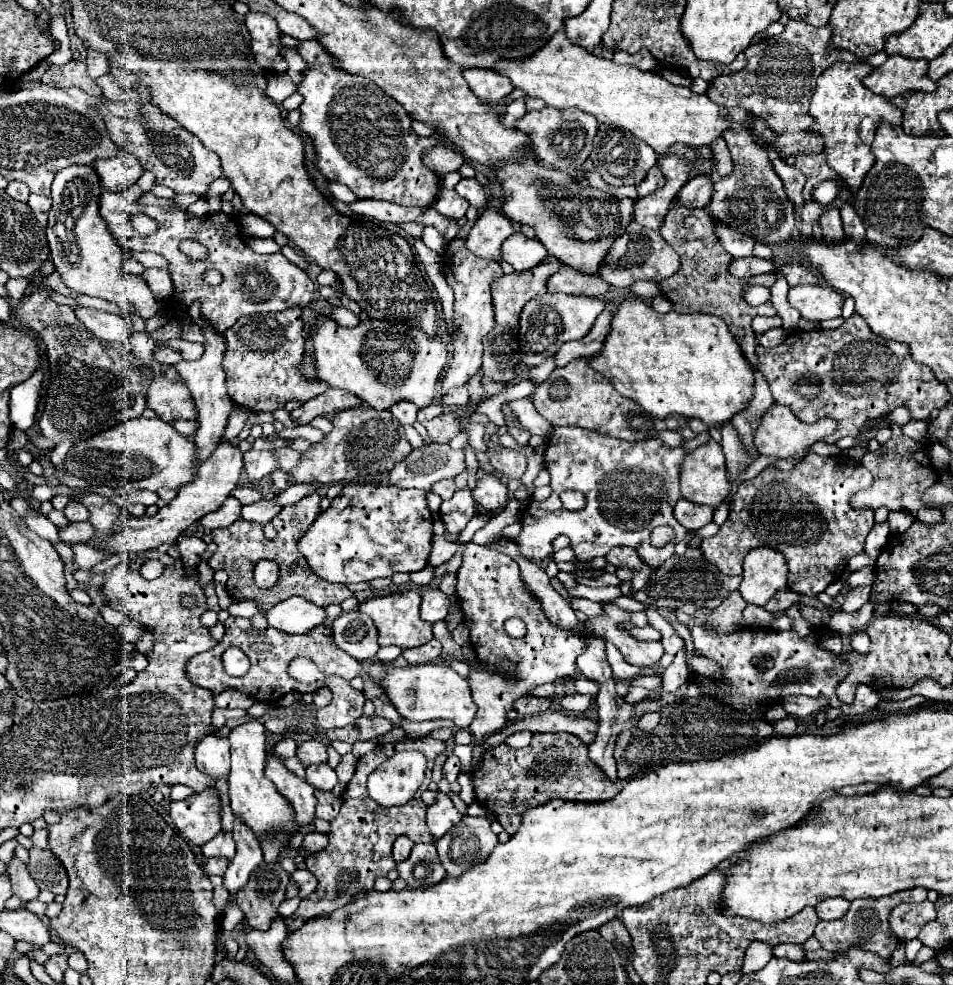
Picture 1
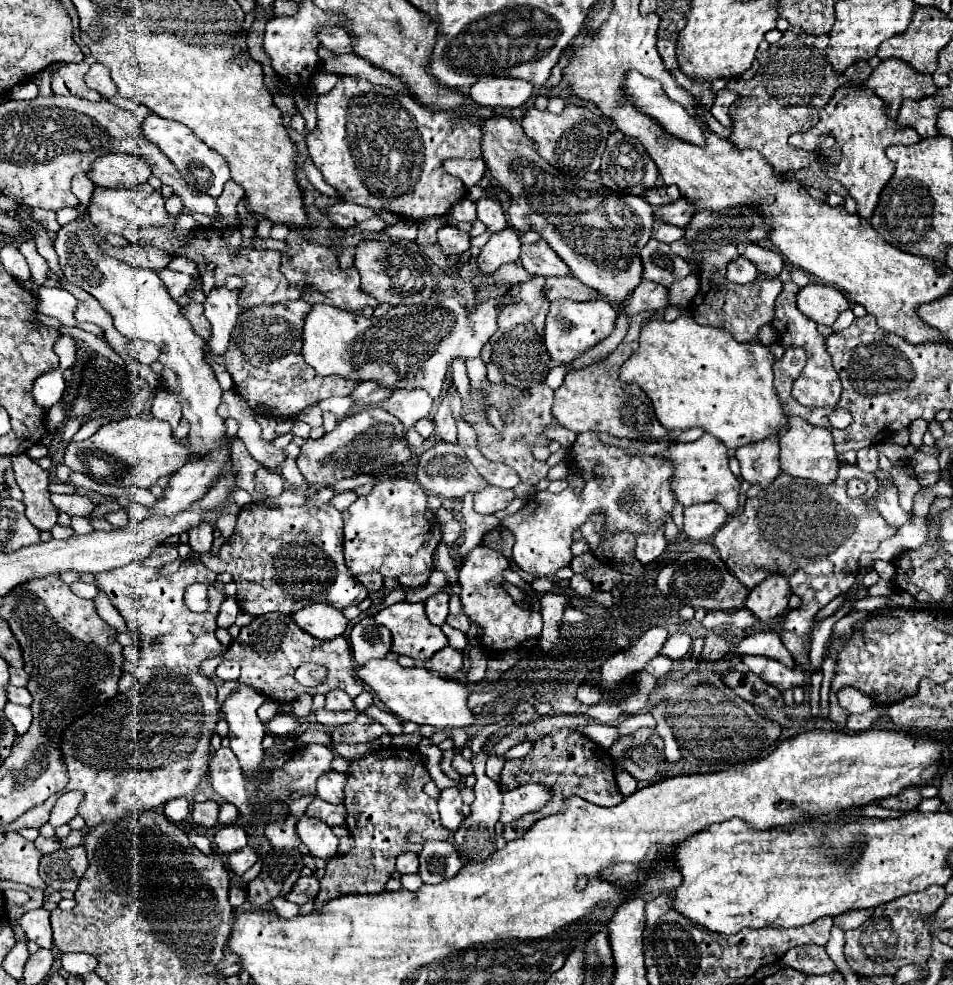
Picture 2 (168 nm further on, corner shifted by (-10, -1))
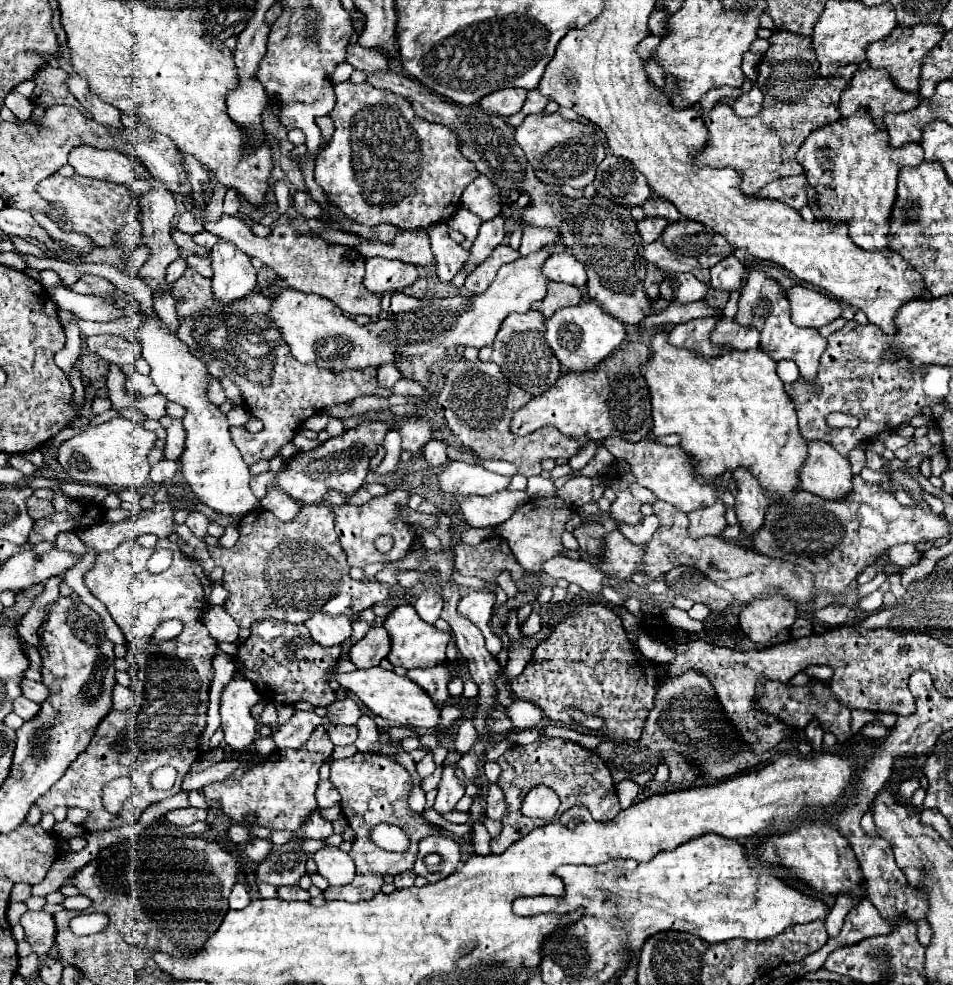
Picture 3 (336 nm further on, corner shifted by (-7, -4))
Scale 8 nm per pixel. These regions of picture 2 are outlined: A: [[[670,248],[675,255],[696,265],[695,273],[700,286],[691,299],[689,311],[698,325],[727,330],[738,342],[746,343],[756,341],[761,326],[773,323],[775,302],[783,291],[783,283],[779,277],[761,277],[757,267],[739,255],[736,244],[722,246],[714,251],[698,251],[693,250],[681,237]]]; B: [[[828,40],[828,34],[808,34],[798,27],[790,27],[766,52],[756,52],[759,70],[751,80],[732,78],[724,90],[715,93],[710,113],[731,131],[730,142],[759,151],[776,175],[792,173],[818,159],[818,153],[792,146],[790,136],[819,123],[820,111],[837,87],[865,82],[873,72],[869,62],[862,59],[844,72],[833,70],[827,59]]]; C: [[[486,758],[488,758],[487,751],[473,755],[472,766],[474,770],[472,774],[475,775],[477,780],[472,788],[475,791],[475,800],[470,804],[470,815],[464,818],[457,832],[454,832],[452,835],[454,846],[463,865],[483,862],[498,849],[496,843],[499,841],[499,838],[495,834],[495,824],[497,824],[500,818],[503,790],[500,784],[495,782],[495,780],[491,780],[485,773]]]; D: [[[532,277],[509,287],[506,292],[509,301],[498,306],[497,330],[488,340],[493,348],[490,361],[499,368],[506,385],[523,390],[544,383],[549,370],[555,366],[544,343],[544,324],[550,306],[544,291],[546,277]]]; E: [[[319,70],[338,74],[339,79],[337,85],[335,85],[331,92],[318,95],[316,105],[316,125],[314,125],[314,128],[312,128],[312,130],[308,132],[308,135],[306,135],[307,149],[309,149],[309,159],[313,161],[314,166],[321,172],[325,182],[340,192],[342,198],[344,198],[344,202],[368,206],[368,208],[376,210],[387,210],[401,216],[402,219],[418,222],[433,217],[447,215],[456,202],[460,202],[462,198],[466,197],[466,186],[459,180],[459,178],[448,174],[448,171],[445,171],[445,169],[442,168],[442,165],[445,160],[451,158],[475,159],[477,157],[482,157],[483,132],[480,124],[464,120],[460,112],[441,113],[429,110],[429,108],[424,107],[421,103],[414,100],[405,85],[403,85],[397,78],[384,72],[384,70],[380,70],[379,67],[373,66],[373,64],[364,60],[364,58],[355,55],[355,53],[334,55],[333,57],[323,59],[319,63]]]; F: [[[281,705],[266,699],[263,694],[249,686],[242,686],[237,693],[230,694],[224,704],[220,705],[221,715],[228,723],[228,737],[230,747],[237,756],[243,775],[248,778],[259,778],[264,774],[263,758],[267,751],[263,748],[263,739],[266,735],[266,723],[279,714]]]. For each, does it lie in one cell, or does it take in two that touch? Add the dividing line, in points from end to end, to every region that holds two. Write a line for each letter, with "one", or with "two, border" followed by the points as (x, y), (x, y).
A: two, border (739, 257), (726, 267), (725, 276), (730, 281), (734, 283), (748, 283), (762, 277)
B: two, border (725, 89), (730, 89), (737, 95), (727, 109), (733, 123), (731, 131)
C: one
D: one
E: two, border (339, 75), (363, 77), (373, 83), (387, 85), (401, 92), (408, 92)
F: two, border (266, 699), (256, 710), (258, 717), (265, 723)

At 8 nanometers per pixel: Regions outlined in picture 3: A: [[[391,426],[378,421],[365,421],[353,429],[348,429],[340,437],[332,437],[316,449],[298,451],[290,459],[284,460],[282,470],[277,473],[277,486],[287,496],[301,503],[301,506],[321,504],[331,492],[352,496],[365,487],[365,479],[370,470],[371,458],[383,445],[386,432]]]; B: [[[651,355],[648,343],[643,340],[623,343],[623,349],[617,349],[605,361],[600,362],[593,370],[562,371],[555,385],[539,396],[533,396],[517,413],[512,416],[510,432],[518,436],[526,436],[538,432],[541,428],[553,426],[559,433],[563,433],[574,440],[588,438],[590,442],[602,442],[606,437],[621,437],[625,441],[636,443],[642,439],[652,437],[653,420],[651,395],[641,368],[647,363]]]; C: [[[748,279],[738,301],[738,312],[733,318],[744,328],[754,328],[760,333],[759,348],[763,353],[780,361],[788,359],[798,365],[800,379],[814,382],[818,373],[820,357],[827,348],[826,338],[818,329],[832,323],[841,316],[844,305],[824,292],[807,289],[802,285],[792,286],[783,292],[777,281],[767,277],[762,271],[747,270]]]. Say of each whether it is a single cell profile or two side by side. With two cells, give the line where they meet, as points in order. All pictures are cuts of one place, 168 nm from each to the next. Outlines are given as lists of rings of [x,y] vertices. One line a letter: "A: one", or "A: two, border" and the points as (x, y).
A: one
B: one
C: two, border (785, 292), (785, 299), (789, 303), (790, 318), (799, 326), (814, 327), (817, 330)

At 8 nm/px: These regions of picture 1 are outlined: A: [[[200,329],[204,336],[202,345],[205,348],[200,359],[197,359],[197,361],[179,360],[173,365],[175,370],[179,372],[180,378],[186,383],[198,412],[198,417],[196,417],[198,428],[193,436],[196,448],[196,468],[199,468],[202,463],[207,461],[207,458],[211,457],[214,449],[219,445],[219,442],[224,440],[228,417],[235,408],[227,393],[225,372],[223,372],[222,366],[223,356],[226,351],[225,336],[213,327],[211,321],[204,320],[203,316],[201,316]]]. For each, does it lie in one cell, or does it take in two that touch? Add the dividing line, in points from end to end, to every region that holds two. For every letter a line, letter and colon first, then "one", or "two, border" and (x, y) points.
A: one

